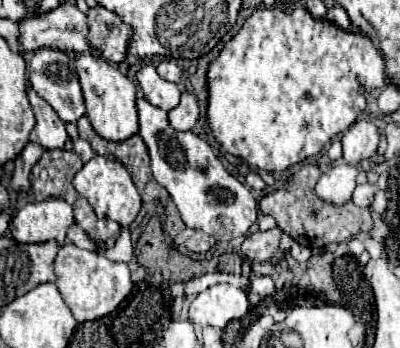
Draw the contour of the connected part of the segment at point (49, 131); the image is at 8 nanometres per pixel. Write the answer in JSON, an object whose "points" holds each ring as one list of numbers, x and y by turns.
{"points":[[28,89,28,99,36,115,36,127,30,133,30,141,42,145,46,151,64,149,64,143,68,141,64,121,34,89]]}

